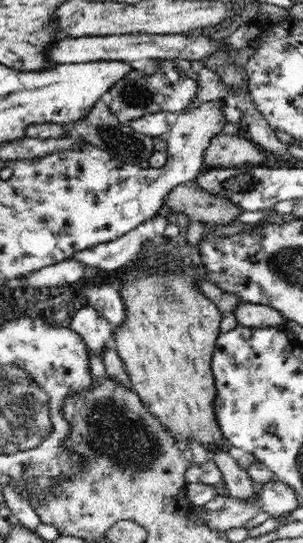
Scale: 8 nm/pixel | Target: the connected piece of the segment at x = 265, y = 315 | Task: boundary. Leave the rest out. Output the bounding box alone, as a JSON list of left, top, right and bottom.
[233,302,287,328]

